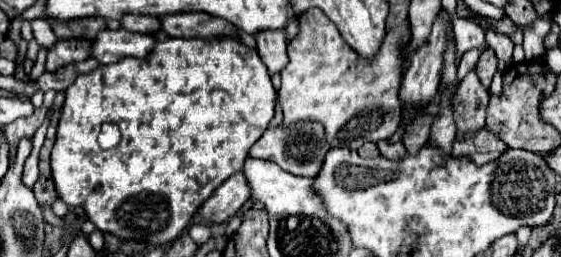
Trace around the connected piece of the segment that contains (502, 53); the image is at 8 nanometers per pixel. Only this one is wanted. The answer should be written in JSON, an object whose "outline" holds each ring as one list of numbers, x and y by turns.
{"outline":[[491,28,485,30,485,34,487,34,489,48,495,48,495,54,499,58,499,70,503,72,513,62,513,42,507,36,503,36]]}

